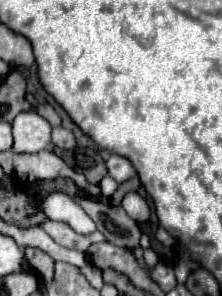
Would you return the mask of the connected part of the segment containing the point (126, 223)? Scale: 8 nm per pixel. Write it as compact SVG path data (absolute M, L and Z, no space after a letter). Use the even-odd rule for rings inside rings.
M76 196L74 200L94 220L94 224L106 236L108 242L122 246L122 248L130 248L130 250L134 246L138 246L140 228L124 212L122 206L110 206L110 204L104 204L104 202L94 202L94 200L84 198L84 196Z

